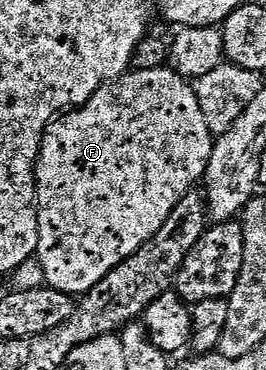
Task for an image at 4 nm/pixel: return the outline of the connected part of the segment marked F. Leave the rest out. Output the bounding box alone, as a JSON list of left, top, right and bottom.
[36,66,213,298]

